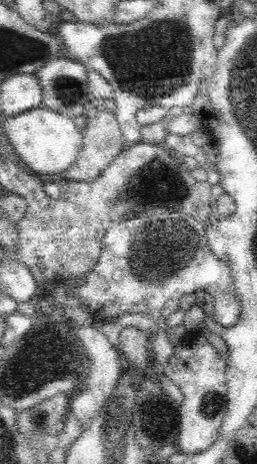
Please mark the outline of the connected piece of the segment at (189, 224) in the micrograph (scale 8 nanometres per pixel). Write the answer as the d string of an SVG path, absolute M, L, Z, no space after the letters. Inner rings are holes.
M155 207L129 218L111 223L102 238L97 264L83 278L68 287L81 304L93 314L93 320L115 320L123 313L139 313L164 327L173 312L179 310L179 300L185 294L204 290L208 299L214 301L213 319L223 327L231 328L241 317L241 303L237 303L231 291L231 271L227 263L219 260L209 248L206 229L210 225L189 215L173 211L169 207Z

